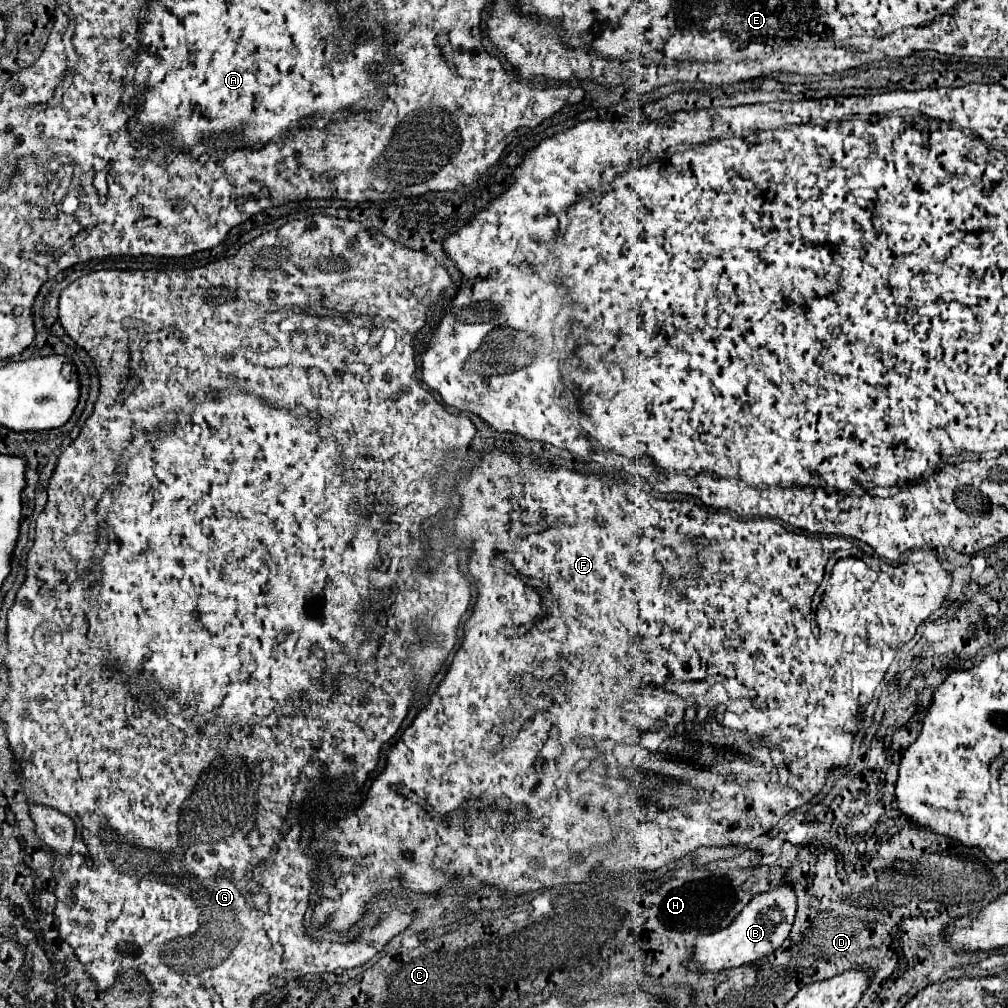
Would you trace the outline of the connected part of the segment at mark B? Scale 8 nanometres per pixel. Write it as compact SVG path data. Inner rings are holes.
M779 884L765 894L757 894L727 928L717 930L713 934L703 934L695 940L689 970L695 968L703 974L707 972L717 974L723 970L733 970L751 964L763 956L769 956L789 936L795 910L797 910L797 896L787 884Z

